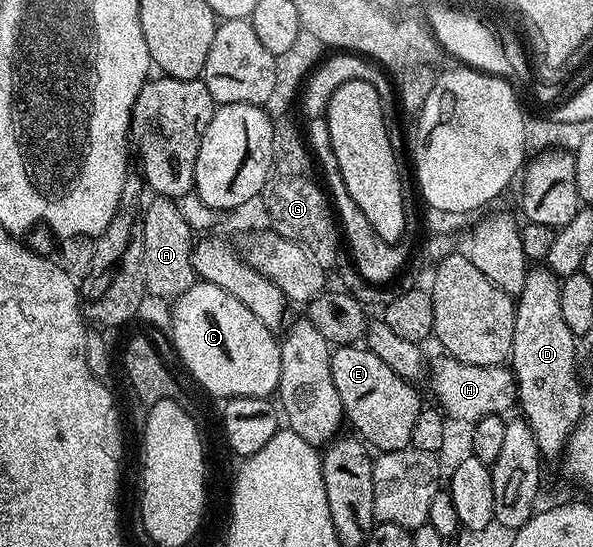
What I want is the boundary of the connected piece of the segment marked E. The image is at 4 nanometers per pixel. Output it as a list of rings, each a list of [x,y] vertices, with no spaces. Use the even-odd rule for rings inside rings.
[[[361,344],[339,346],[332,351],[331,380],[335,380],[335,389],[339,391],[339,400],[343,400],[345,422],[353,425],[358,430],[354,431],[374,451],[410,449],[411,432],[415,432],[415,420],[419,420],[419,412],[423,409],[423,402],[417,395],[417,386],[412,381],[400,378],[383,360]]]

